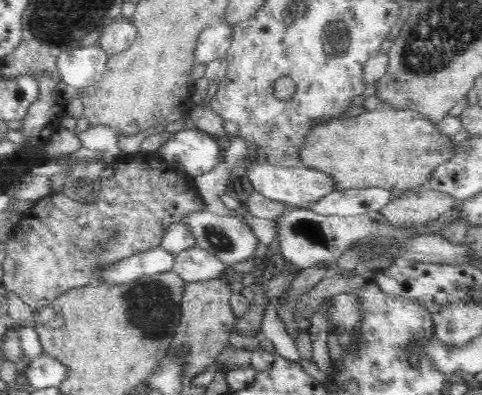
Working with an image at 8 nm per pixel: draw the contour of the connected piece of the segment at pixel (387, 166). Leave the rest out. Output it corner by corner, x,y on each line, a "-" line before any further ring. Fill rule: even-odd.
380,105
373,111
367,111
349,118
333,118
313,126
306,135
306,141
298,156
302,165
315,170
326,172
334,178
334,189
377,187
387,190
408,191
409,189
424,188
436,167
446,163
458,145
452,144
451,137
444,136
432,120
424,114
411,109
396,109

